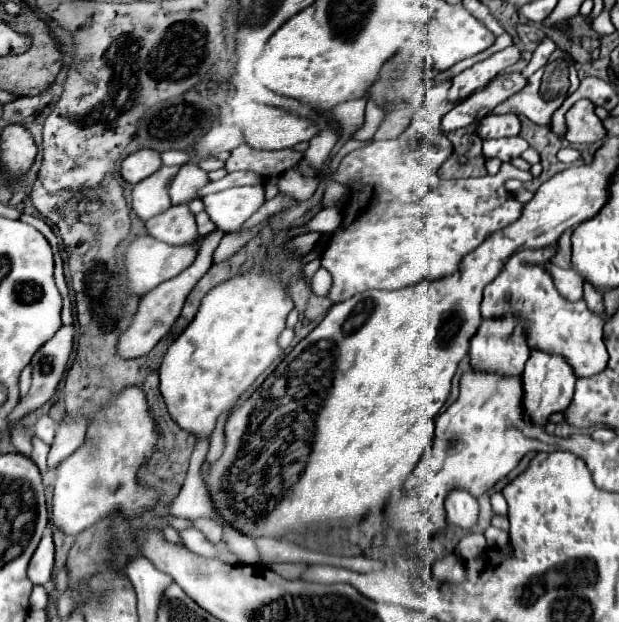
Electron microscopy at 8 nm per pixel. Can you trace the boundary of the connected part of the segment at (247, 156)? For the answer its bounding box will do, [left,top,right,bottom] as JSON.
[225,145,303,177]

